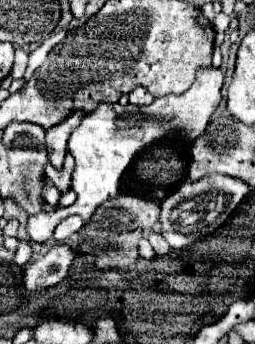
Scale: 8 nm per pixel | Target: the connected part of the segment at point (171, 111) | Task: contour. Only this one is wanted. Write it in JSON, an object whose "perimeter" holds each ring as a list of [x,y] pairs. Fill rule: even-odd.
{"perimeter":[[[198,67],[198,75],[194,85],[182,95],[166,95],[154,99],[154,103],[146,107],[136,105],[120,105],[120,103],[98,103],[98,107],[88,113],[82,123],[74,129],[68,139],[68,151],[76,159],[76,169],[72,173],[72,189],[76,191],[78,199],[74,205],[66,209],[55,210],[51,213],[40,212],[28,217],[28,233],[32,241],[48,241],[60,221],[70,215],[79,215],[84,225],[90,223],[98,205],[108,199],[118,197],[116,187],[120,187],[120,177],[130,165],[132,157],[144,149],[146,145],[160,141],[164,137],[180,135],[188,141],[194,141],[200,133],[204,133],[214,107],[220,101],[220,87],[224,83],[224,69],[222,67]]]}

